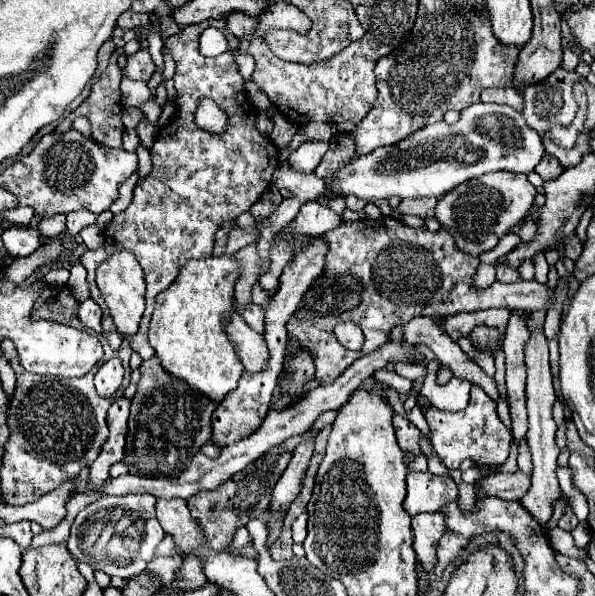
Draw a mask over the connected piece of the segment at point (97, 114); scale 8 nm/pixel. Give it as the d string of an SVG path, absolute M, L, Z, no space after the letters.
M118 51L112 53L110 65L108 65L106 71L100 75L100 79L92 85L92 93L86 97L86 101L84 101L78 109L74 109L74 111L70 113L70 116L56 127L58 133L72 129L72 121L76 117L84 115L84 117L88 117L90 127L92 127L92 137L94 137L98 143L102 143L102 145L106 145L106 147L122 147L122 133L124 133L124 127L122 127L122 121L120 121L120 113L122 113L122 103L120 103L120 97L122 97L122 93L120 93L122 71L120 71L116 59L118 59Z

